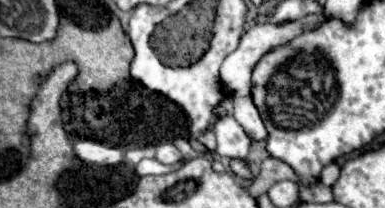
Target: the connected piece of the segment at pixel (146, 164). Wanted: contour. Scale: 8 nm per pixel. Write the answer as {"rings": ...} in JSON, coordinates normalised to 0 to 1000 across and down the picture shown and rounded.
{"rings":[[[371,764],[361,793],[356,793],[356,841],[429,841],[429,832],[444,832],[444,822],[460,822],[481,774],[465,774],[465,784],[449,784],[439,803],[418,803],[413,774],[403,764]]]}

